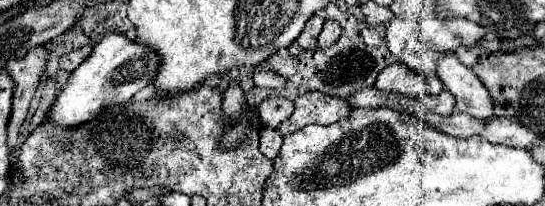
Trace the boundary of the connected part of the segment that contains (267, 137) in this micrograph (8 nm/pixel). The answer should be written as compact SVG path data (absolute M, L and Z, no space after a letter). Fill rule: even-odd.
M261 128L261 154L267 156L269 160L275 160L275 156L279 154L279 148L281 148L281 142L283 142L283 136L279 136L275 130L269 130L269 128Z

